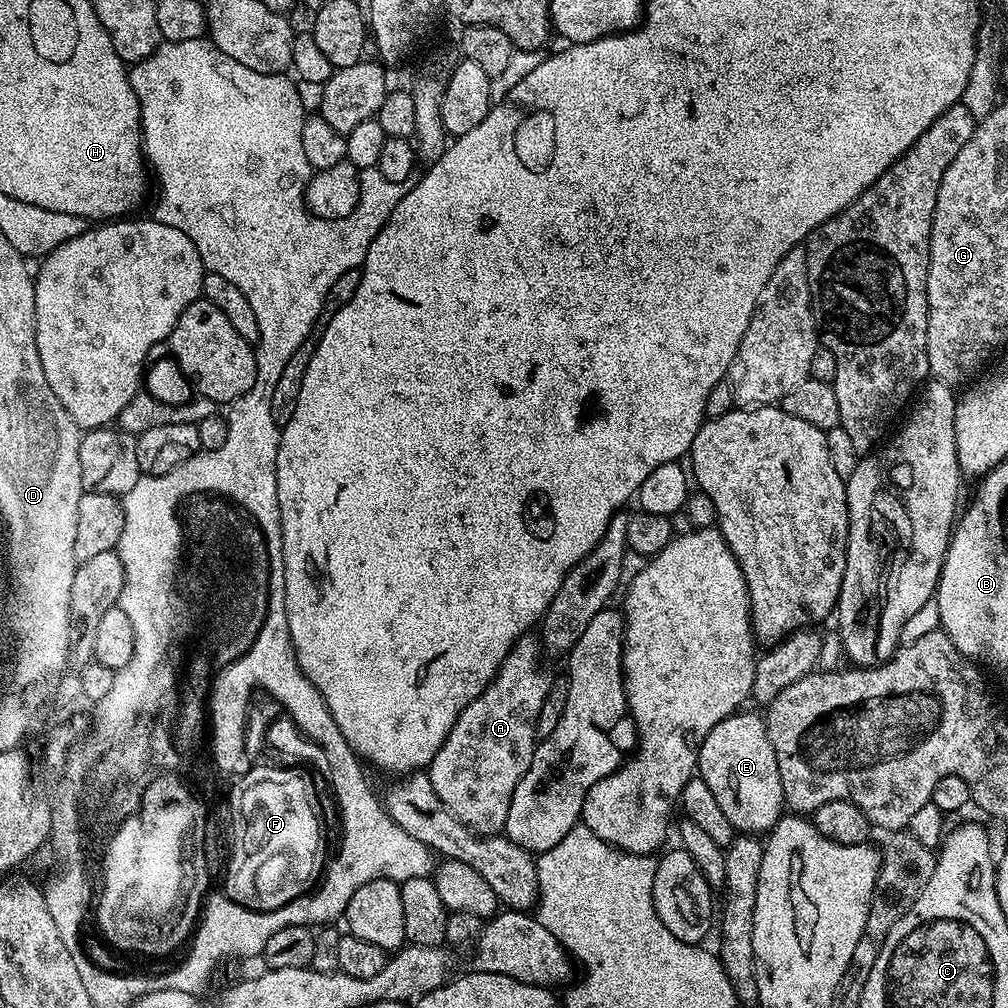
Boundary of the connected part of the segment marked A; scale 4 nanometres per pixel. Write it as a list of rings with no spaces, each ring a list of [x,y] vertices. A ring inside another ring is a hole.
[[[535,635],[520,637],[510,654],[506,654],[498,674],[488,683],[488,688],[482,690],[482,694],[478,694],[478,698],[474,698],[474,702],[467,704],[458,714],[450,734],[446,734],[438,754],[434,754],[432,763],[426,769],[434,794],[438,794],[442,806],[446,806],[446,810],[450,810],[450,814],[458,818],[458,822],[482,836],[503,833],[506,818],[510,814],[510,798],[514,798],[514,790],[522,774],[526,774],[532,755],[536,753],[538,714],[554,683],[553,677],[544,673],[540,656],[542,657],[542,645]]]

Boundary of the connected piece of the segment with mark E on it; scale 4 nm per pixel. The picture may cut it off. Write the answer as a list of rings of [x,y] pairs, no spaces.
[[[744,711],[727,716],[722,722],[718,722],[718,726],[714,726],[714,730],[710,730],[710,734],[706,734],[700,747],[698,776],[706,782],[706,786],[710,786],[718,806],[722,806],[726,818],[730,818],[737,833],[767,834],[786,812],[782,778],[778,774],[778,758],[774,754],[774,746],[770,746],[765,717]]]

